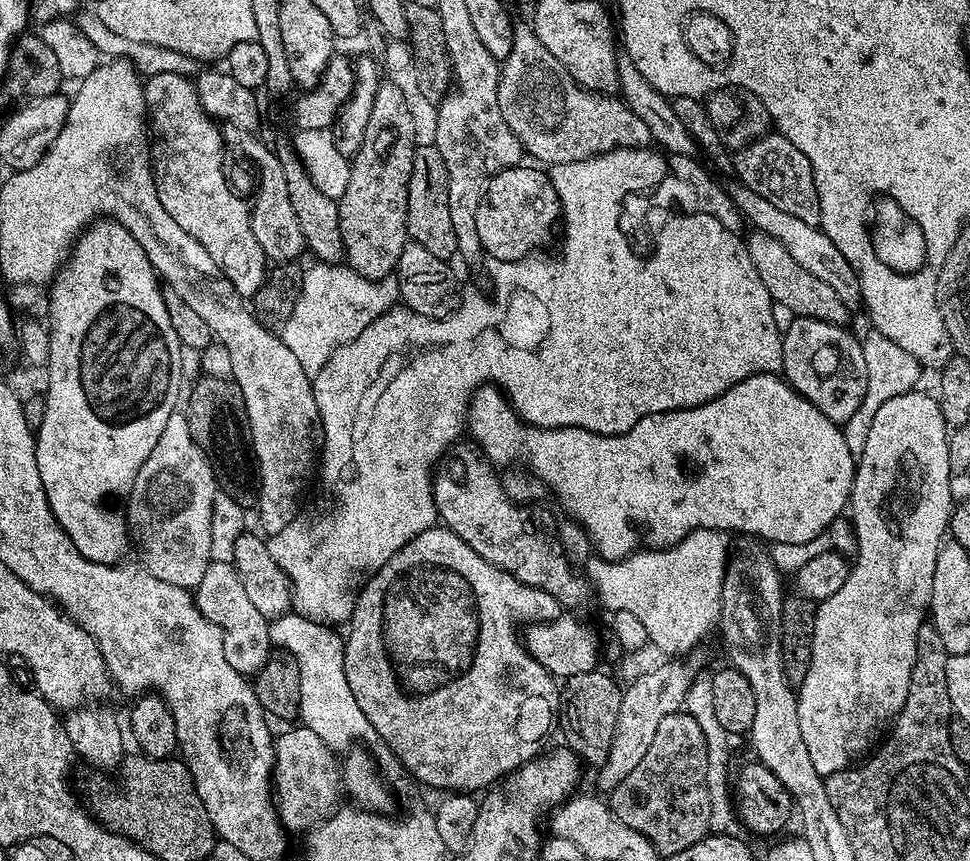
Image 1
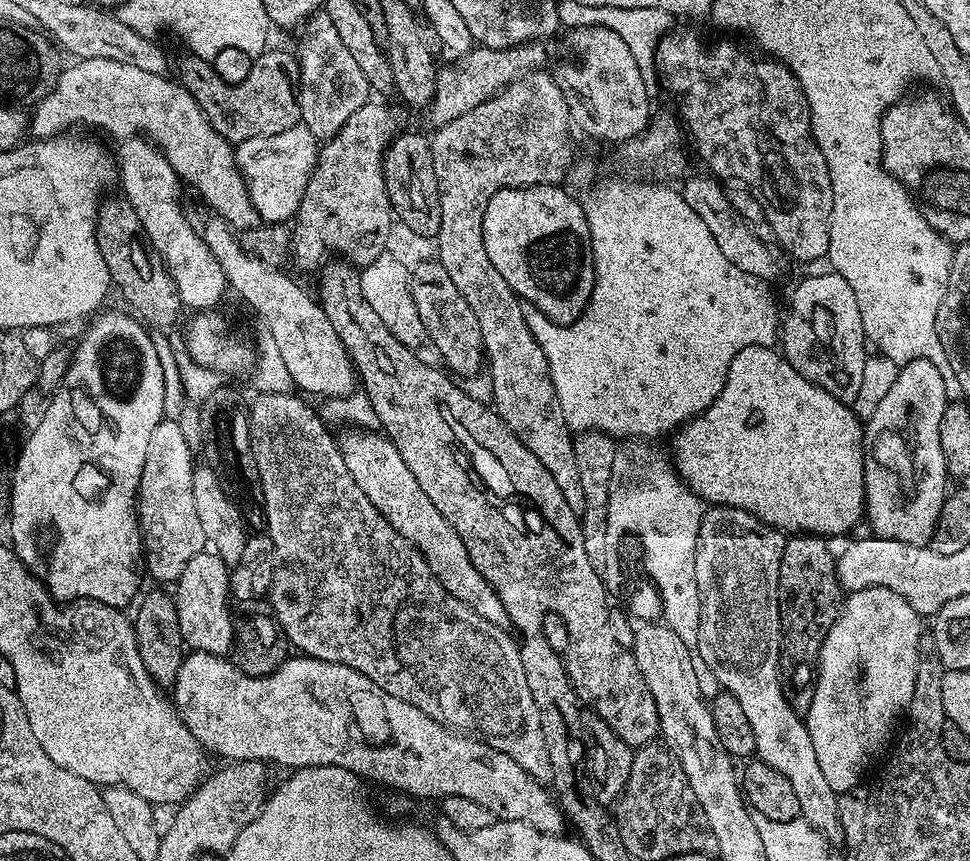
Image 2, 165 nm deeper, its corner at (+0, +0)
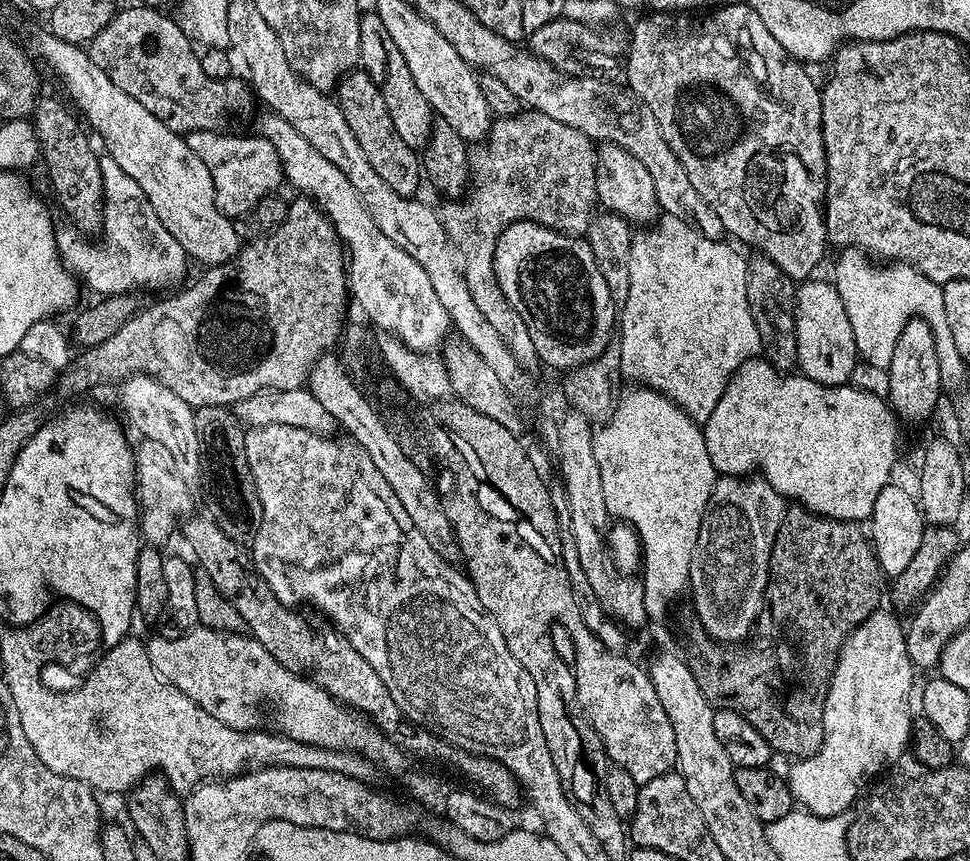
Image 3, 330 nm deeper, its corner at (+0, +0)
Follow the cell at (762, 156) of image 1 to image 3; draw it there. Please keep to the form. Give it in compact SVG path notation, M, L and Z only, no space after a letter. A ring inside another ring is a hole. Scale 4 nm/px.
M736 2L736 4L730 4L728 6L718 6L710 11L707 11L703 14L687 14L687 13L670 13L670 12L650 12L646 16L640 19L634 26L632 30L632 42L630 48L627 52L628 60L624 62L624 68L626 64L626 81L629 91L633 95L639 97L641 101L646 106L650 107L650 112L654 115L654 118L658 121L658 126L660 133L663 134L663 137L666 138L666 142L670 143L670 148L674 150L674 154L678 155L678 160L682 162L683 169L686 170L687 177L690 179L690 184L694 186L694 190L707 205L710 206L710 210L714 210L714 214L718 214L718 222L722 222L722 226L727 232L727 235L733 241L741 240L744 244L749 244L750 247L756 248L757 253L764 255L770 262L778 267L782 266L812 266L815 270L821 267L820 259L824 256L824 248L829 247L828 242L828 231L824 225L824 191L828 185L828 171L826 170L826 154L825 154L825 144L824 139L821 134L821 94L818 84L815 84L813 78L808 74L809 69L801 64L799 60L796 60L792 56L788 55L785 49L783 49L782 44L774 38L774 34L770 33L770 30L766 29L766 26L762 23L762 18L759 18L758 14L752 7L746 6L743 2Z

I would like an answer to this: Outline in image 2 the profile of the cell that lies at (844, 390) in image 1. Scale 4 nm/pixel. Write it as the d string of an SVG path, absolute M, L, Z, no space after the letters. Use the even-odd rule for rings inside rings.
M835 270L808 276L792 292L788 317L782 320L782 354L810 382L834 394L852 406L861 387L863 364L866 359L866 337L862 314L858 314L858 298L850 290L850 282Z

